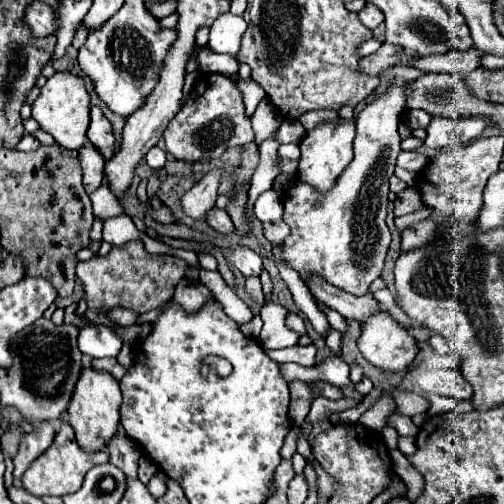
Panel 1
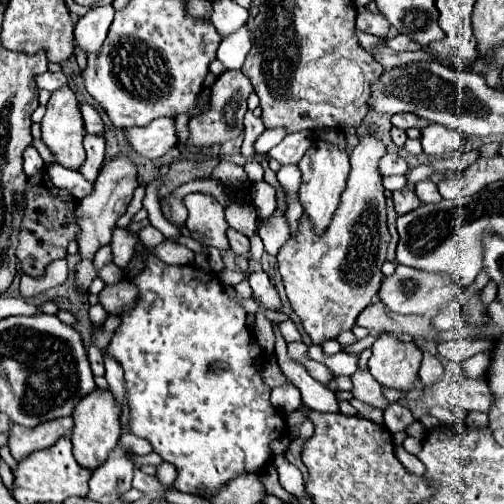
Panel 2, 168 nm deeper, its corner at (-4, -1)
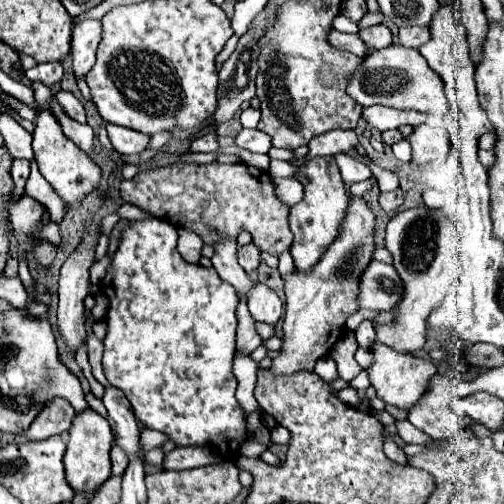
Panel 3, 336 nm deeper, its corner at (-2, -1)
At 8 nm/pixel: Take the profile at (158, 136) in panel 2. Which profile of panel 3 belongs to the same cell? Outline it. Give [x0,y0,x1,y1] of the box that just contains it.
[106,125,148,155]

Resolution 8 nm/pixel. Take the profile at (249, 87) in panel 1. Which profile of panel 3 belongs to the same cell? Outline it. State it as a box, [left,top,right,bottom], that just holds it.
[240,107,260,127]

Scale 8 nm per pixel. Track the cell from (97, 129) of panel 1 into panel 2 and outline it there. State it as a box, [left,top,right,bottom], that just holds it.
[82,105,104,135]

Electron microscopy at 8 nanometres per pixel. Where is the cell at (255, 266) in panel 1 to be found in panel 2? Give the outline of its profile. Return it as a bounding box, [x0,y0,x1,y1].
[248,269,282,311]

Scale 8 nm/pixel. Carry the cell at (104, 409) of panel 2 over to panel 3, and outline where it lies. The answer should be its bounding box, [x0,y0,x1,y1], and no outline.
[64,409,112,493]

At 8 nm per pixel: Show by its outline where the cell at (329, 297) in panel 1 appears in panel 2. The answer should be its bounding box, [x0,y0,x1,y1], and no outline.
[356,301,436,341]

